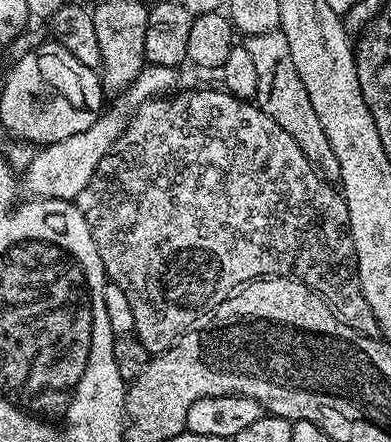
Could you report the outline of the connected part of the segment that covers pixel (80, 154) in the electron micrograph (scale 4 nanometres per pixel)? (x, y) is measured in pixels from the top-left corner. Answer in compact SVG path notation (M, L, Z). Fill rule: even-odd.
M146 63L145 69L135 78L135 82L126 92L116 101L117 108L102 111L101 115L83 134L71 134L71 138L63 138L63 142L46 144L38 147L33 156L33 161L23 172L23 188L29 191L28 195L42 200L68 200L76 201L77 195L91 182L91 174L103 162L103 158L112 150L117 139L125 132L129 125L129 117L137 111L143 102L156 100L157 97L166 94L173 94L178 91L177 85L178 69L168 68L167 66L155 66Z

